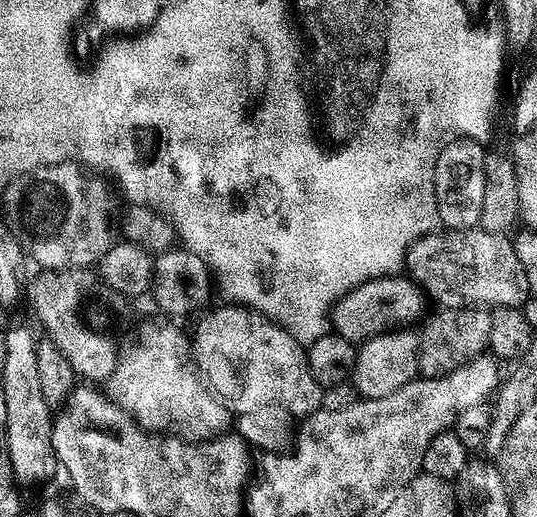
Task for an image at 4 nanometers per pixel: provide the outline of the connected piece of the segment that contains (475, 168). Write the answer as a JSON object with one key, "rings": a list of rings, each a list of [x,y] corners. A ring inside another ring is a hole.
{"rings":[[[462,136],[444,141],[439,148],[433,172],[433,188],[439,221],[448,230],[470,230],[479,223],[481,199],[485,196],[485,159],[482,141]],[[451,141],[452,142],[447,142]]]}

